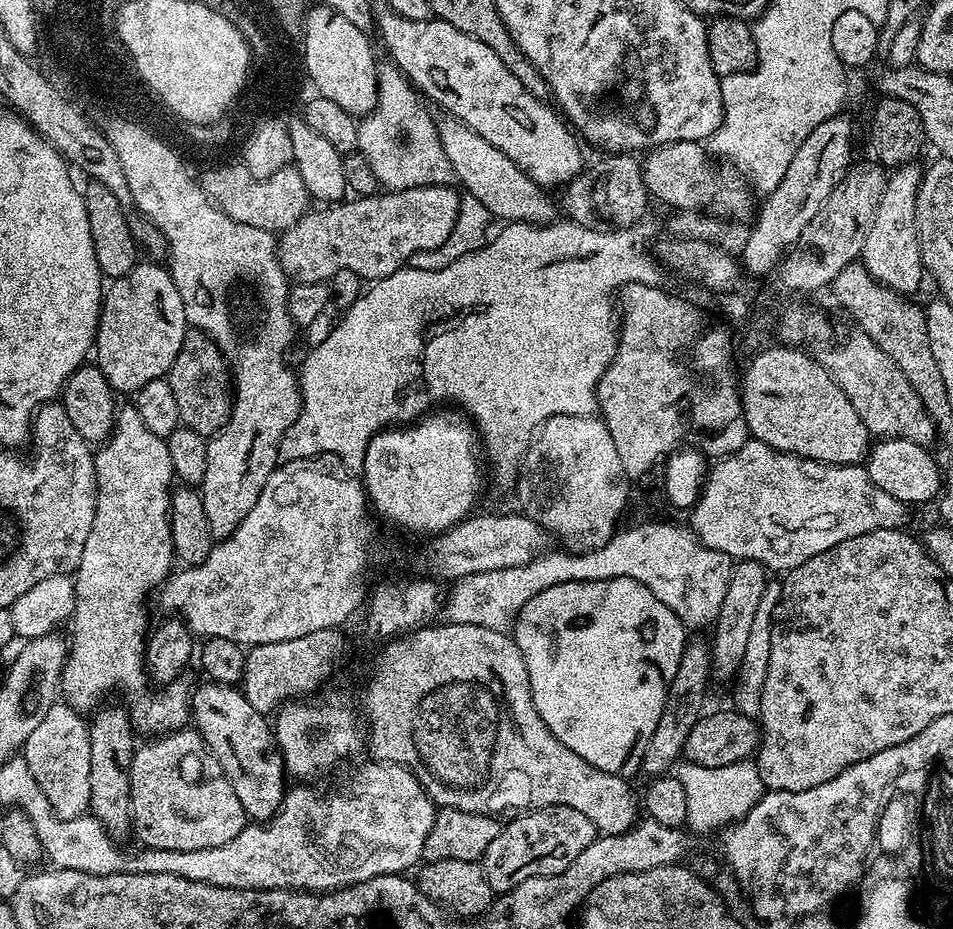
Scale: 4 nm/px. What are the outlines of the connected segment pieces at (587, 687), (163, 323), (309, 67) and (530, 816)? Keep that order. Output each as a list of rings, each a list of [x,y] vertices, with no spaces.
[[[619,576],[609,580],[583,580],[582,582],[562,582],[558,586],[550,586],[544,592],[537,592],[535,596],[529,596],[519,605],[514,621],[514,639],[518,650],[524,655],[526,670],[529,671],[529,682],[533,692],[534,706],[538,714],[542,716],[546,726],[554,736],[576,752],[580,758],[590,762],[592,766],[609,772],[615,776],[632,778],[632,775],[642,768],[644,752],[648,748],[652,737],[656,735],[656,727],[660,721],[662,705],[660,705],[660,692],[667,689],[675,676],[675,670],[683,656],[686,645],[684,638],[686,624],[676,616],[674,610],[663,605],[655,597],[653,589],[647,583],[631,580],[629,576]]]
[[[137,263],[126,275],[115,277],[102,296],[94,364],[102,370],[109,386],[120,394],[135,394],[146,382],[167,377],[190,331],[182,294],[174,286],[171,271],[156,264],[159,263]]]
[[[313,3],[304,18],[304,54],[307,79],[319,95],[330,98],[351,116],[363,118],[374,110],[378,98],[378,59],[372,53],[369,33],[342,18],[330,6]]]
[[[561,804],[533,808],[512,819],[516,818],[501,827],[494,842],[486,846],[482,861],[486,882],[496,894],[509,892],[536,877],[551,878],[554,874],[562,874],[562,870],[566,870],[566,866],[570,866],[570,862],[574,862],[574,858],[578,858],[578,854],[582,854],[598,835],[594,822],[590,822],[582,810]]]

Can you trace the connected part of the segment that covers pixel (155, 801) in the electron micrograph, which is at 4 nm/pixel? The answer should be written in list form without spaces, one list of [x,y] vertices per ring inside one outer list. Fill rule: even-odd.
[[[195,727],[177,728],[175,732],[157,735],[149,744],[135,749],[129,766],[130,798],[132,799],[131,827],[145,848],[164,850],[206,850],[230,842],[246,827],[246,815],[234,792],[230,777],[212,753],[207,742]]]

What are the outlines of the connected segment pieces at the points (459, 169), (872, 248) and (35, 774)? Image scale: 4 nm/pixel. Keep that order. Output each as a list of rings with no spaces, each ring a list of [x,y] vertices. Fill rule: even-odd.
[[[444,118],[444,121],[439,121],[438,133],[447,167],[456,171],[465,190],[473,196],[469,197],[479,207],[485,208],[493,217],[497,216],[500,222],[551,224],[557,219],[557,201],[555,204],[545,189],[534,183],[518,166],[514,166],[514,162],[510,162],[510,158],[506,158],[502,150],[490,146],[486,138],[470,130],[470,126],[455,118]]]
[[[905,162],[895,169],[896,172],[887,177],[884,193],[878,202],[878,210],[874,210],[874,222],[868,231],[868,237],[864,248],[860,251],[859,259],[862,261],[868,273],[885,288],[893,288],[901,294],[916,294],[923,282],[926,280],[926,269],[924,259],[920,253],[920,234],[916,230],[916,195],[920,189],[920,177],[922,175],[921,165],[916,162]]]
[[[67,702],[50,705],[46,710],[46,718],[38,722],[38,727],[31,732],[30,738],[26,738],[22,749],[32,777],[42,792],[44,788],[47,807],[64,819],[85,815],[91,802],[91,734],[89,721],[80,716],[83,715]]]

